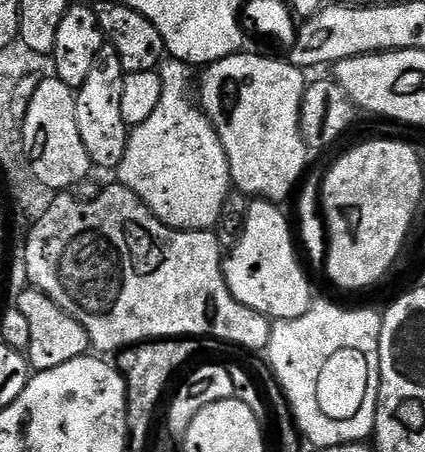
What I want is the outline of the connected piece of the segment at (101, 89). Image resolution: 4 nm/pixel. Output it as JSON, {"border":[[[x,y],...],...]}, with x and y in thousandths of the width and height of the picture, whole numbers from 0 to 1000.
{"border":[[[240,102],[198,188],[179,195],[179,277],[188,277],[188,312],[207,330],[207,347],[224,372],[275,374],[292,347],[301,283],[282,241],[282,212],[292,208],[292,159],[273,108]]]}

